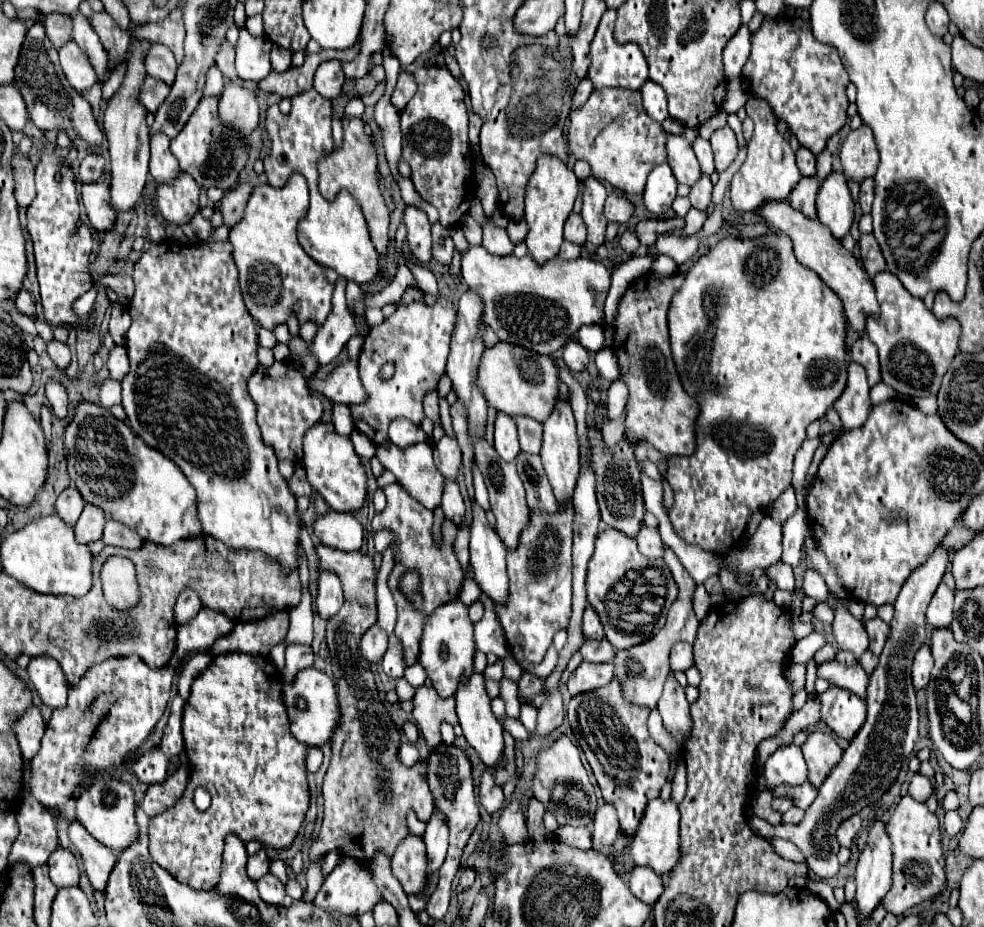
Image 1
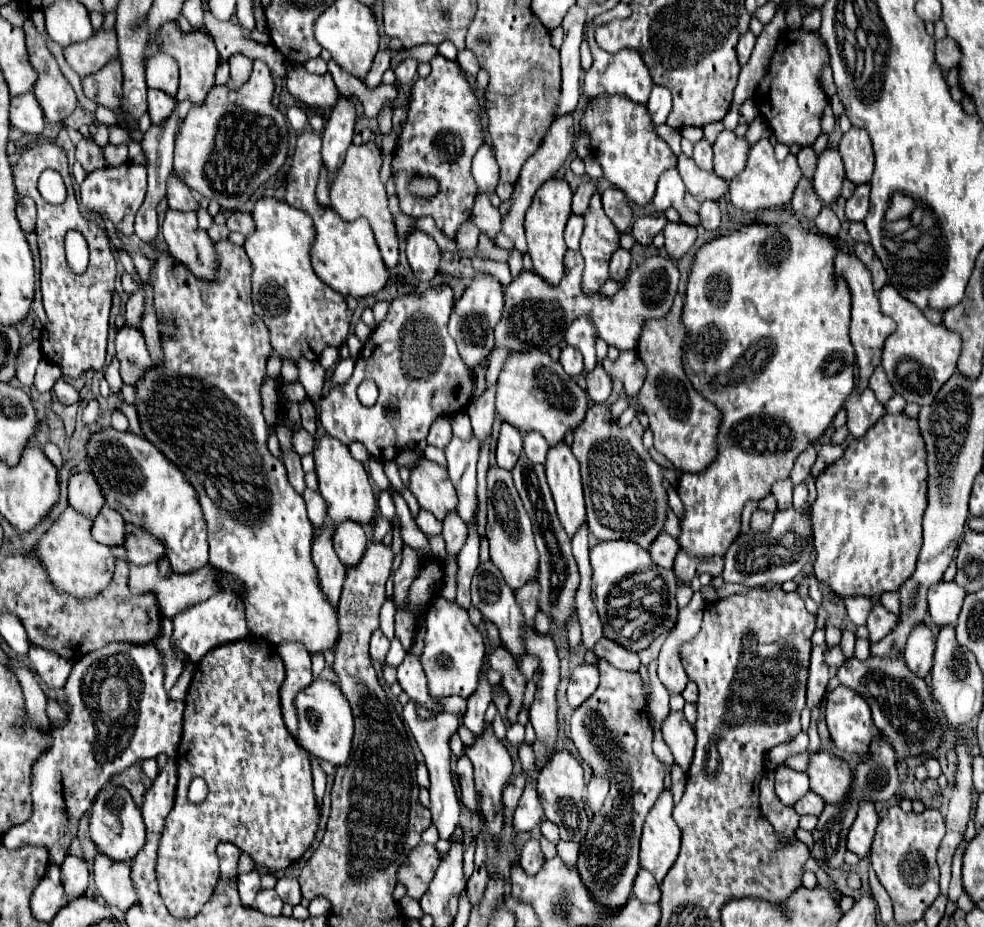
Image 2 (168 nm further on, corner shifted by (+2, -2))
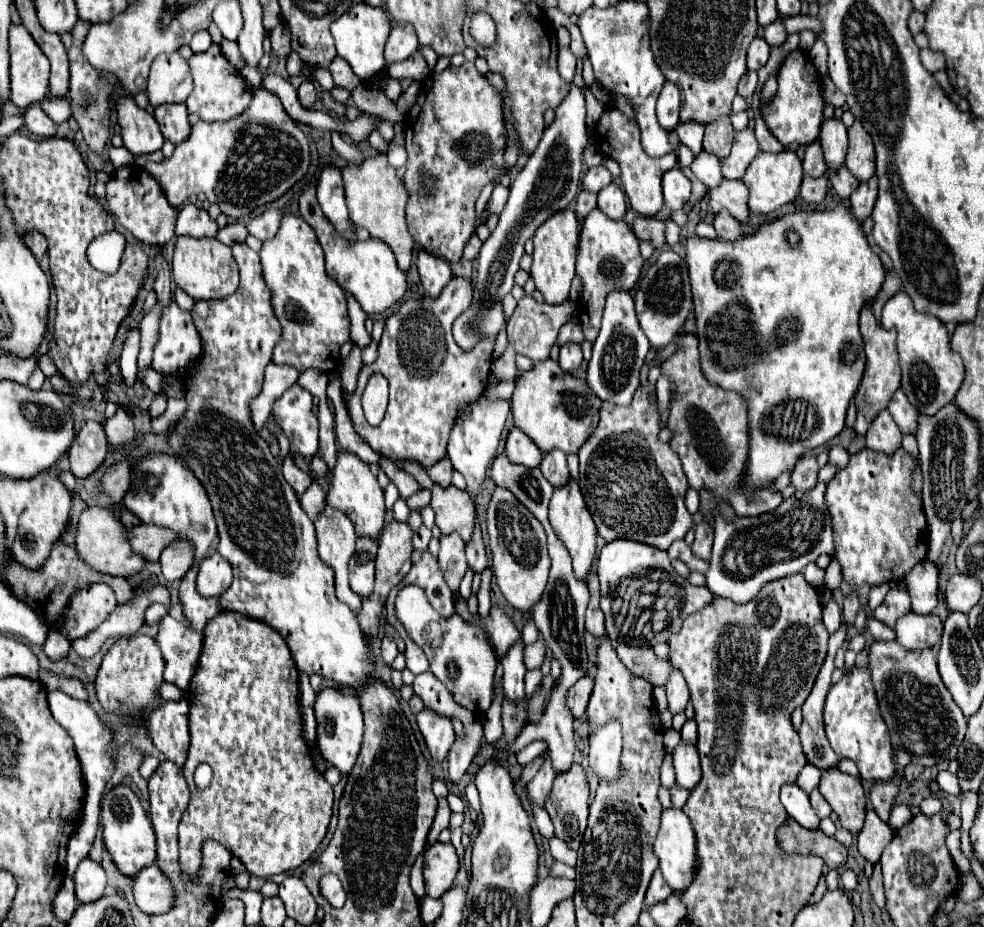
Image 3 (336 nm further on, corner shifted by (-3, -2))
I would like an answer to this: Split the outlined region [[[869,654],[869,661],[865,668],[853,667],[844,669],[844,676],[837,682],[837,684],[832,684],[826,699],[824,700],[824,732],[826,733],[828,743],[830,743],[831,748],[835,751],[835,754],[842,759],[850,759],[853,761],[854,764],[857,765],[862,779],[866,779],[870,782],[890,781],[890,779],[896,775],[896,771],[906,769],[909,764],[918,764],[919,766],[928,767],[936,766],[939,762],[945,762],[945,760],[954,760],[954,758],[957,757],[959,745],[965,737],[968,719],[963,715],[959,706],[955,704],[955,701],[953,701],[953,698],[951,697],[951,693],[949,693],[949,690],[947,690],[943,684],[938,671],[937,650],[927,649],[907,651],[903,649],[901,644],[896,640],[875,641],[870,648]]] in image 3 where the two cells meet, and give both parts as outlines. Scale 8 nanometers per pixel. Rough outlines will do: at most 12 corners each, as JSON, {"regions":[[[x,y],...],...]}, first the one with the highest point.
{"regions":[[[875,641],[895,770],[954,760],[968,719],[937,650]],[[867,667],[844,669],[824,732],[862,779],[890,781],[893,745]]]}

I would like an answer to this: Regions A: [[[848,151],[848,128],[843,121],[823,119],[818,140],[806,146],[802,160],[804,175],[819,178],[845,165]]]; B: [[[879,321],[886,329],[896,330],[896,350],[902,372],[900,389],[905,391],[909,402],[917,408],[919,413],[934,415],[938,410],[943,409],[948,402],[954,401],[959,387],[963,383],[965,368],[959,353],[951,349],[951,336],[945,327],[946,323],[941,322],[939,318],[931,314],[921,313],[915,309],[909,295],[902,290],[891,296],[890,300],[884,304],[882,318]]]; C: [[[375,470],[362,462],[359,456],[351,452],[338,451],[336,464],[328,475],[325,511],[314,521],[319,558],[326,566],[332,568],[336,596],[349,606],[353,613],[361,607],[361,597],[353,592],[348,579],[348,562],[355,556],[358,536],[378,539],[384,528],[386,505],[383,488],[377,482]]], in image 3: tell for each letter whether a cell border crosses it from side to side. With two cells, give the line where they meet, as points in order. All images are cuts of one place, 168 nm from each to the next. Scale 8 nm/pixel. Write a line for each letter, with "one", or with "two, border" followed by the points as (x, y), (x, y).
A: two, border (818, 140), (823, 156), (827, 171)
B: one
C: two, border (326, 505), (342, 511), (348, 517), (354, 531), (358, 535)

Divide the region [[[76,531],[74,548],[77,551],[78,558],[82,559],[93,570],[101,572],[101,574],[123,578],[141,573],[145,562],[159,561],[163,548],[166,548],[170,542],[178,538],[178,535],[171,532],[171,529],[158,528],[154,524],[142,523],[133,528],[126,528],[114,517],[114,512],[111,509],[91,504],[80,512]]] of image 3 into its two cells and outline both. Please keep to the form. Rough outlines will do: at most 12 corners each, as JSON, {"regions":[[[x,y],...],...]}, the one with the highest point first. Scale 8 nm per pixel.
{"regions":[[[111,509],[80,512],[74,548],[93,570],[128,578],[145,559]],[[142,523],[122,529],[131,548],[146,562],[159,561],[178,538],[171,529]]]}

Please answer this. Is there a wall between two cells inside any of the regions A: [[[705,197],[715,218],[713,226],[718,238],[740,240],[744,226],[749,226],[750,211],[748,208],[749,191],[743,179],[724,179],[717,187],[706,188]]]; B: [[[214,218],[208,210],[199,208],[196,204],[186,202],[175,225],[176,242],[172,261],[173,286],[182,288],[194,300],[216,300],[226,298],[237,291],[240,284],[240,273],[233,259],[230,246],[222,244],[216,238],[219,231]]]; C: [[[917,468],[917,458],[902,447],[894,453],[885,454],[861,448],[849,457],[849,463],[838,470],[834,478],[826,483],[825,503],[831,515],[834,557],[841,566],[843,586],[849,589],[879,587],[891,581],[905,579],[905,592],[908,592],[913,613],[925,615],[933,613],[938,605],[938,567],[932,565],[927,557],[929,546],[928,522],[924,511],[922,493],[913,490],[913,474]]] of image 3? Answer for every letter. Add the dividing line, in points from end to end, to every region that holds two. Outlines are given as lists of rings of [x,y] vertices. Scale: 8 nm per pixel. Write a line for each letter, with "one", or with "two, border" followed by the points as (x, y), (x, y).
A: two, border (713, 214), (719, 210), (728, 211), (743, 226)
B: two, border (176, 236), (187, 234), (197, 237), (202, 235), (215, 237)
C: two, border (925, 560), (920, 561), (905, 579)

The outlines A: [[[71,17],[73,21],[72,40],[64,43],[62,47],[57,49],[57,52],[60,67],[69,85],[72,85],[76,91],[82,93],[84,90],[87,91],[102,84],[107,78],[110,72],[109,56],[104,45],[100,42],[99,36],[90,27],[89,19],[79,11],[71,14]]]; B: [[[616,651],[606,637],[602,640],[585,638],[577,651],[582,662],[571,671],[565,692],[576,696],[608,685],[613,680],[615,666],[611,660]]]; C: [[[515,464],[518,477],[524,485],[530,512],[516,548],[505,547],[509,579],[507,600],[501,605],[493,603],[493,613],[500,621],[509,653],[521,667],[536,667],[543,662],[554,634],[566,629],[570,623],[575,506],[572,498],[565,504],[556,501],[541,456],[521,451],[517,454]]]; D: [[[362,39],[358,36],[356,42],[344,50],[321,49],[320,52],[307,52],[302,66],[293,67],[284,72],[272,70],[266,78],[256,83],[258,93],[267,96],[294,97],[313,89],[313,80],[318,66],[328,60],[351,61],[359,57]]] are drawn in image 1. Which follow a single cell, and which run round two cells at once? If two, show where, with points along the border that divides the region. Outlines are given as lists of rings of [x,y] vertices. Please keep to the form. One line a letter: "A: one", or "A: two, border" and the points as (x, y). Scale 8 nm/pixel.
A: two, border (72, 40), (92, 66), (98, 84)
B: two, border (582, 661), (596, 662), (610, 661)
C: two, border (558, 503), (553, 511), (540, 508), (530, 509)
D: one

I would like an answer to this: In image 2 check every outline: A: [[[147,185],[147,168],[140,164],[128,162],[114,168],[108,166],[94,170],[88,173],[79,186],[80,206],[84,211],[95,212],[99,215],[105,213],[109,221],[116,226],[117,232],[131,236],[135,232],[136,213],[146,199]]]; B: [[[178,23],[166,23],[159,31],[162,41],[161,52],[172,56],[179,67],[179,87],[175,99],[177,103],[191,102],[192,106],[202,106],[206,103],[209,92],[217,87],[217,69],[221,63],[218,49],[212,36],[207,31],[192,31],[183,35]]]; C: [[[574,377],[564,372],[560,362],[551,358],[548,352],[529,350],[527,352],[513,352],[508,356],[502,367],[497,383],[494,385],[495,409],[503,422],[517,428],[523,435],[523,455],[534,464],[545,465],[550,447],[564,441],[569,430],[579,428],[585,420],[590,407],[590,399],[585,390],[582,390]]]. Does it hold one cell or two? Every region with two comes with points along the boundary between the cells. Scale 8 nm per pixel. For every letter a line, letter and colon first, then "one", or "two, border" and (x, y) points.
A: one
B: one
C: two, border (523, 435), (530, 431), (535, 431), (550, 446)

